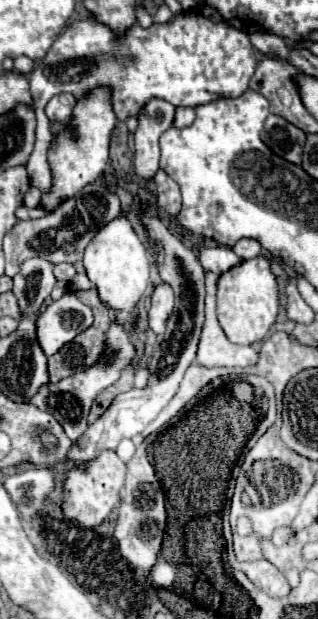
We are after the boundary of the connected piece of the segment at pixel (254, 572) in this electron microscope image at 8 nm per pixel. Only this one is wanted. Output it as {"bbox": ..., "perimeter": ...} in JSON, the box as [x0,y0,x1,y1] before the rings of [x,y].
{"bbox":[242,558,290,596],"perimeter":[[[266,558],[256,562],[246,562],[242,564],[242,570],[252,580],[252,584],[256,584],[268,596],[286,596],[290,592],[290,584],[286,582],[286,578]]]}

